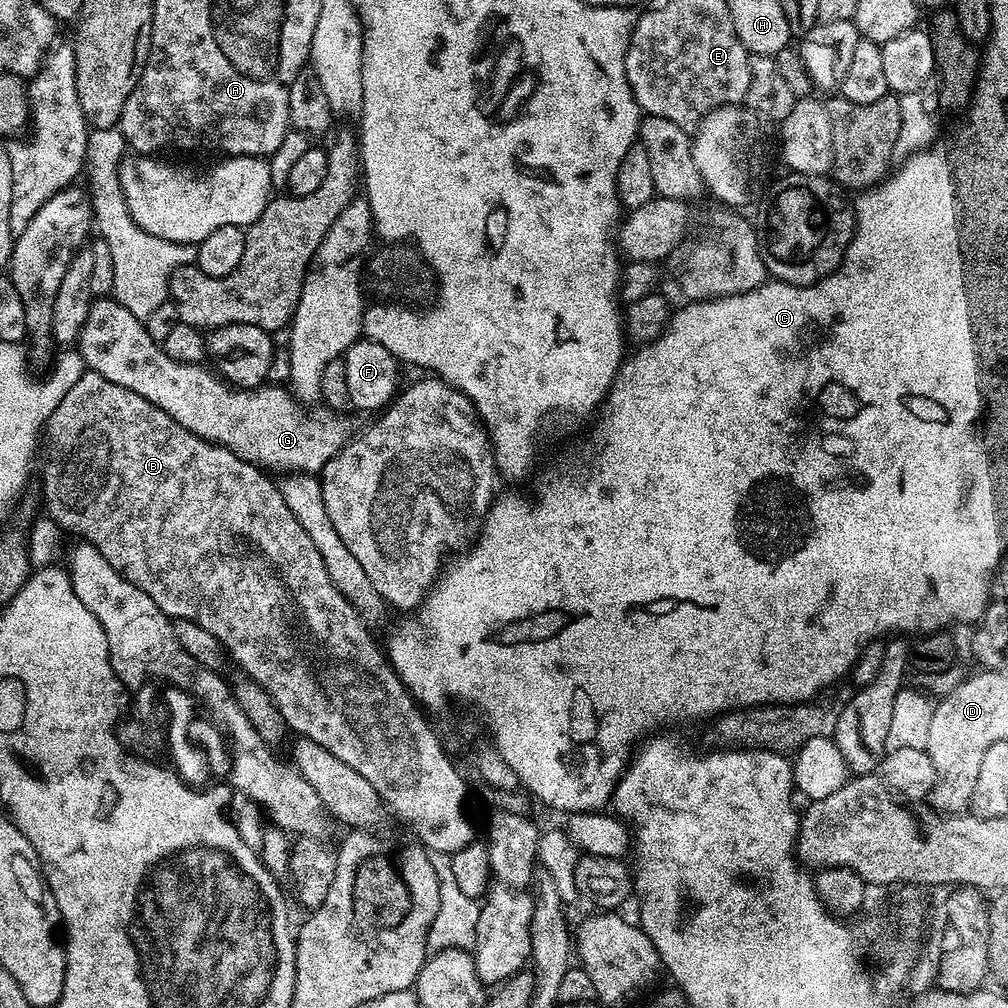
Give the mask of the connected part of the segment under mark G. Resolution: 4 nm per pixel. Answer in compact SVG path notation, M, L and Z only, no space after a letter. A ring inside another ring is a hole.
M115 298L92 300L78 337L78 351L85 365L102 378L106 378L106 382L114 382L114 386L126 386L126 390L142 394L146 402L154 402L154 406L166 410L166 414L170 414L170 418L174 418L178 426L186 426L186 430L198 434L203 440L229 448L235 456L241 456L244 460L273 473L319 474L326 462L330 462L330 458L334 458L344 449L354 432L351 422L347 420L349 417L333 412L331 408L312 406L309 407L312 408L309 412L303 412L300 409L303 408L301 401L297 400L287 387L260 386L255 390L238 388L225 382L215 371L207 372L203 363L187 364L170 358L163 347L150 336L145 328L145 321L130 314L130 310L126 310L126 306L122 306Z

